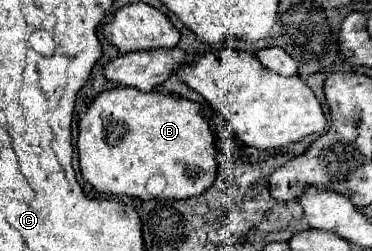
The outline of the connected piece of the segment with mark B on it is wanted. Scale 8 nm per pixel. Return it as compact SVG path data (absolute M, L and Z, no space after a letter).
M119 86L101 92L77 122L79 128L79 166L81 176L97 192L125 198L191 198L205 192L216 178L215 137L201 118L197 102L161 92L143 92Z

